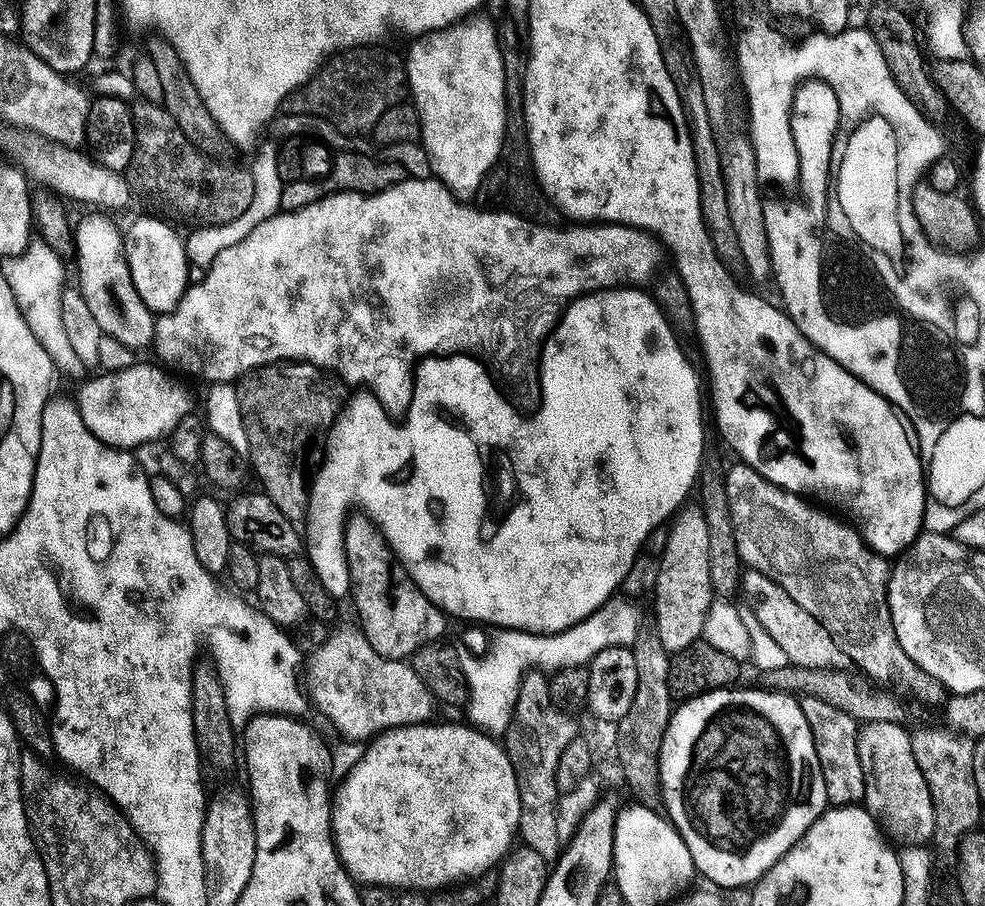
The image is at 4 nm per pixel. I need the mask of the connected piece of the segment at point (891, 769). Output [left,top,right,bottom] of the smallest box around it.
[860,721,938,847]

